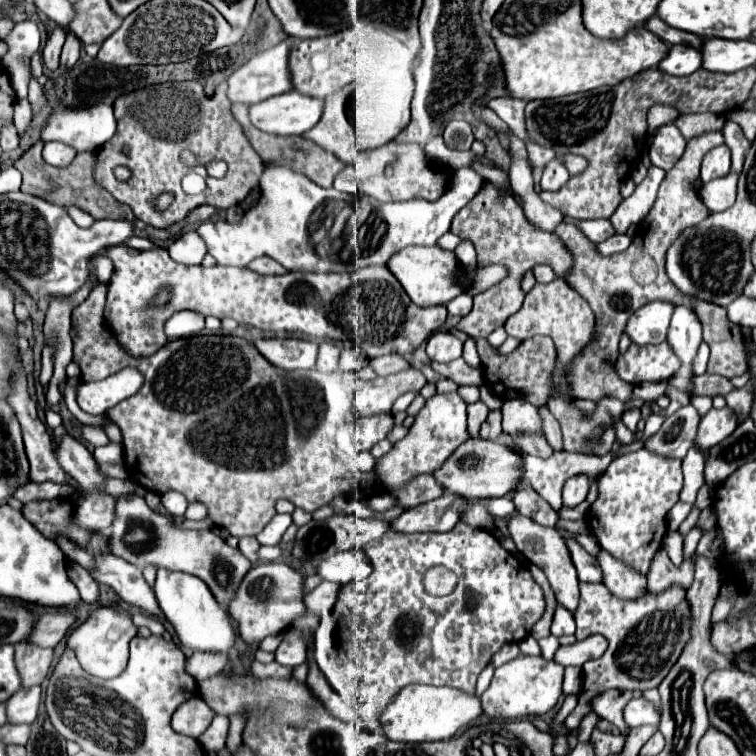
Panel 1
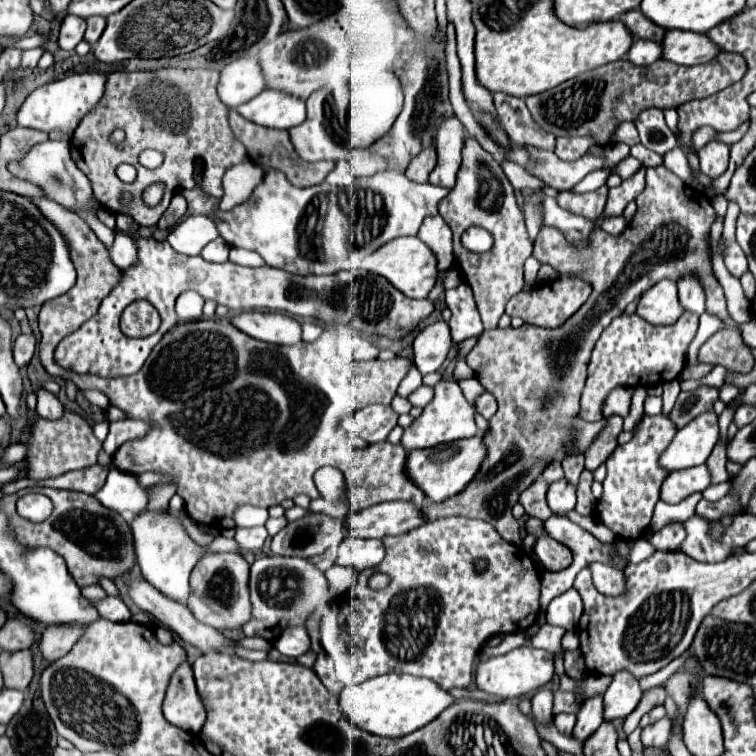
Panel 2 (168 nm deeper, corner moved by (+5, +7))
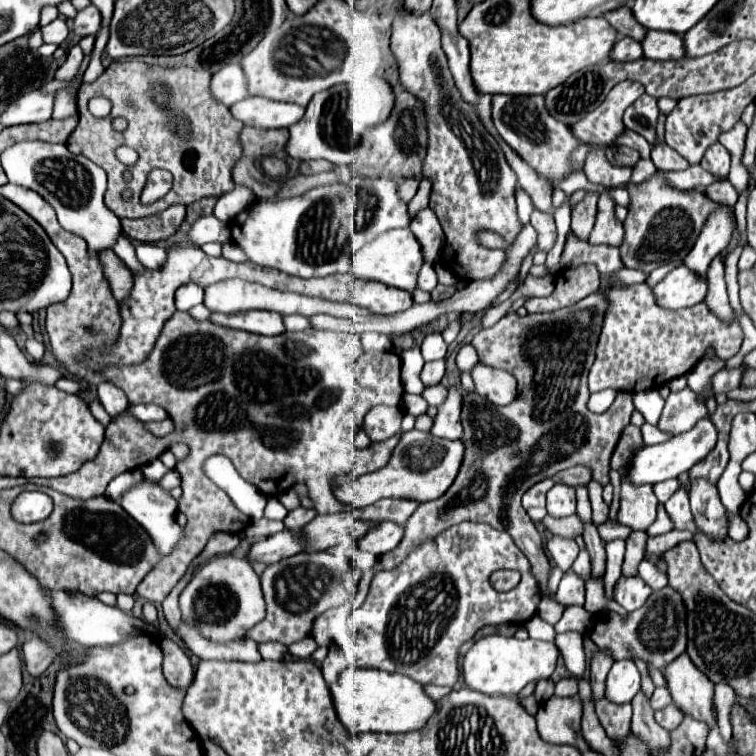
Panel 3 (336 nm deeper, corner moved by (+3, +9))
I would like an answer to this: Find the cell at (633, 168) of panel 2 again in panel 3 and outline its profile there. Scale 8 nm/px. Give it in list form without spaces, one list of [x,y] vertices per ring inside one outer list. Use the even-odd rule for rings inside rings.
[[[641,159],[635,163],[633,167],[633,175],[631,175],[631,183],[643,183],[647,177],[651,177],[655,173],[655,165],[651,159]]]

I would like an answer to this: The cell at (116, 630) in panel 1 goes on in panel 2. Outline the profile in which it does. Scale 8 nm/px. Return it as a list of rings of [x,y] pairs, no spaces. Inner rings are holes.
[[[53,625],[53,627],[47,627],[41,635],[41,641],[39,641],[39,651],[41,651],[41,657],[49,663],[61,659],[65,653],[71,651],[73,643],[77,643],[79,635],[83,633],[83,627],[77,627],[77,625]]]

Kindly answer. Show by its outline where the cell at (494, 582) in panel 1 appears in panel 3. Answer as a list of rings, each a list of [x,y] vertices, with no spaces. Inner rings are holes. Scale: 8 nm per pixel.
[[[463,521],[445,529],[431,541],[423,541],[407,553],[405,561],[391,571],[379,571],[373,575],[369,595],[359,609],[353,609],[351,601],[345,607],[331,608],[327,611],[335,613],[329,621],[333,631],[333,643],[329,646],[341,649],[347,668],[352,666],[358,669],[383,669],[383,671],[397,671],[407,675],[421,685],[449,685],[453,687],[461,677],[459,667],[459,649],[465,641],[473,639],[475,633],[485,625],[523,625],[535,613],[541,601],[539,585],[531,573],[531,563],[527,557],[517,549],[511,535],[505,531],[497,531],[487,523],[471,523]],[[495,569],[515,569],[521,573],[521,581],[515,589],[507,593],[499,593],[491,587],[489,575]]]

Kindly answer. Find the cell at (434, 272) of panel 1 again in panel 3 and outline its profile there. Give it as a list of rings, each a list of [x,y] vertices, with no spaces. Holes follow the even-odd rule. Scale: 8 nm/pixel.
[[[411,229],[387,231],[353,253],[353,275],[357,275],[359,279],[381,281],[385,285],[405,289],[409,293],[417,289],[417,275],[421,265],[423,265],[423,251]]]

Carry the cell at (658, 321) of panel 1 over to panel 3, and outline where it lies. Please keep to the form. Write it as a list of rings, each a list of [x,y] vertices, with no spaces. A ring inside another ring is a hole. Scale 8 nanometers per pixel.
[[[679,265],[655,285],[653,293],[659,307],[683,309],[703,301],[707,293],[707,283],[693,275],[685,265]]]

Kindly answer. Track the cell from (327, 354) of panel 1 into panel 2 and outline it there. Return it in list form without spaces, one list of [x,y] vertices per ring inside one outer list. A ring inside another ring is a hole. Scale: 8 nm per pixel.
[[[311,321],[301,323],[301,339],[307,343],[315,341],[321,335],[321,331],[323,331],[323,327],[319,323],[311,323]]]

